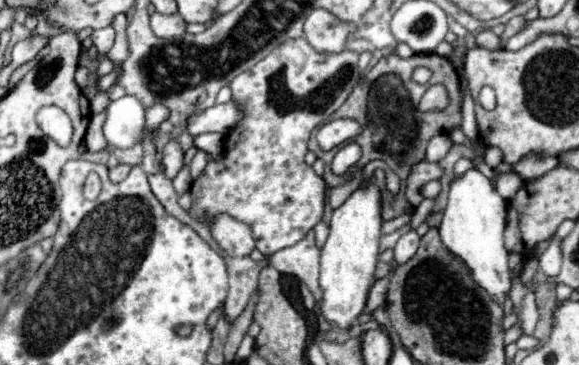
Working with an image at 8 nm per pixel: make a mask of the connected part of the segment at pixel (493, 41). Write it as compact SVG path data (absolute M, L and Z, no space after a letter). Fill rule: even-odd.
M484 30L480 34L476 34L476 44L488 50L500 50L500 38L492 32L492 30Z

